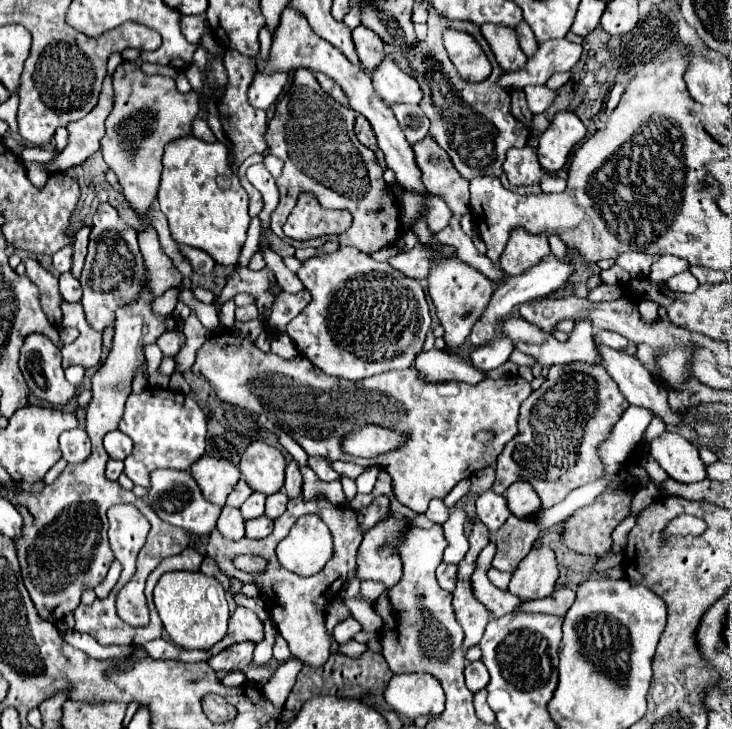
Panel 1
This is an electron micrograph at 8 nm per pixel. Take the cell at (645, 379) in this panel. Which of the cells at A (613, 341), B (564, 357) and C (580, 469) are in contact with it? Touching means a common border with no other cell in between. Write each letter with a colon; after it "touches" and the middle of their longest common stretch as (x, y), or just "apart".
A: touches (609, 346)
B: touches (597, 351)
C: touches (615, 383)

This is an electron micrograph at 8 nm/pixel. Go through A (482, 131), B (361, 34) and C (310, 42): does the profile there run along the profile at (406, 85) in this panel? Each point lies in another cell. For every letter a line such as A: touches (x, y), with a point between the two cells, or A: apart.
A: touches (421, 89)
B: touches (377, 66)
C: touches (375, 90)

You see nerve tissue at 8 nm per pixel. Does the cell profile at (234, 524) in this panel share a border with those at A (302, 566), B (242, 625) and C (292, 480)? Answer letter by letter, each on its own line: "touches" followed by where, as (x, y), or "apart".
A: apart
B: apart
C: apart

